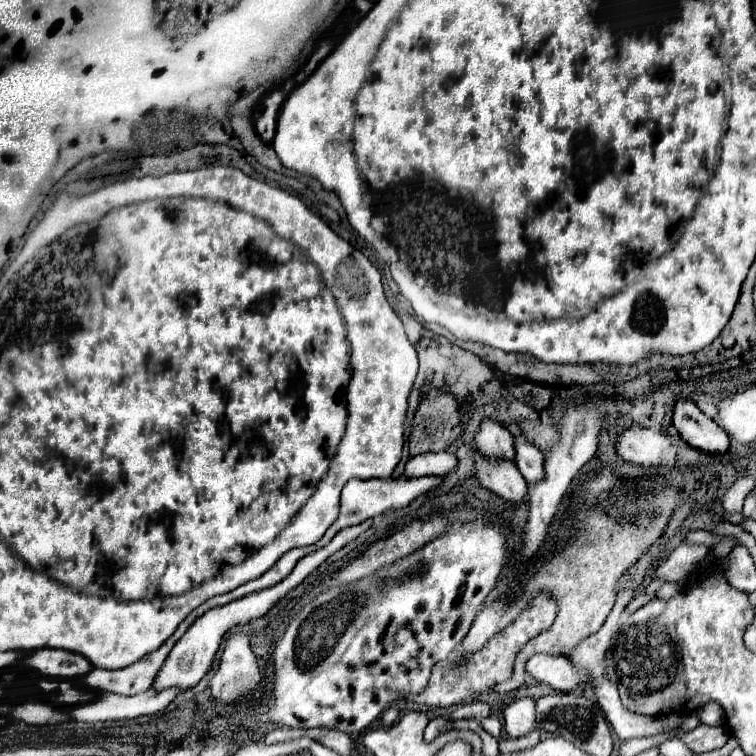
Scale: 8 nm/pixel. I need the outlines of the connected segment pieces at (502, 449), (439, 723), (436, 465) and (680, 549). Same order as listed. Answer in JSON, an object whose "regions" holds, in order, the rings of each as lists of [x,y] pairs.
{"regions":[[[[485,418],[481,422],[481,426],[475,434],[475,444],[477,444],[477,450],[485,456],[507,458],[507,460],[515,458],[511,432],[503,424],[499,424],[491,418]]],[[[433,718],[433,720],[427,724],[427,728],[425,728],[425,736],[427,736],[429,740],[433,740],[433,738],[439,736],[441,732],[445,732],[449,724],[453,726],[453,722],[449,722],[447,718]]],[[[439,452],[439,454],[419,454],[407,460],[405,464],[405,472],[403,476],[407,478],[421,478],[421,476],[443,476],[447,472],[451,472],[457,466],[457,458],[453,454],[447,452]]],[[[681,542],[677,548],[673,548],[667,558],[659,560],[655,566],[655,578],[657,580],[673,580],[681,582],[687,580],[693,564],[701,562],[709,554],[709,548],[705,546],[691,546]]]]}

